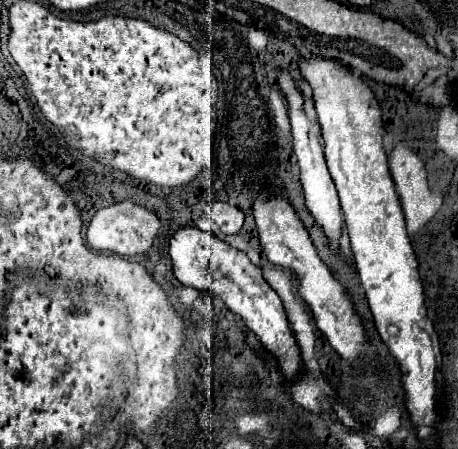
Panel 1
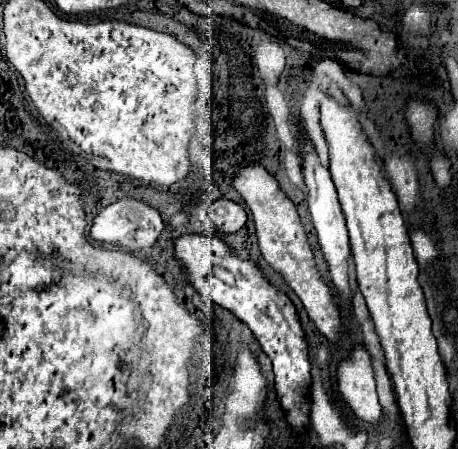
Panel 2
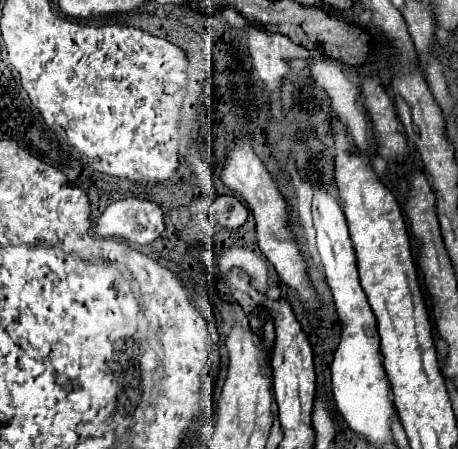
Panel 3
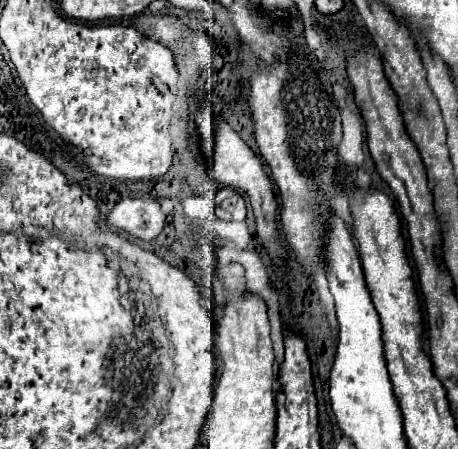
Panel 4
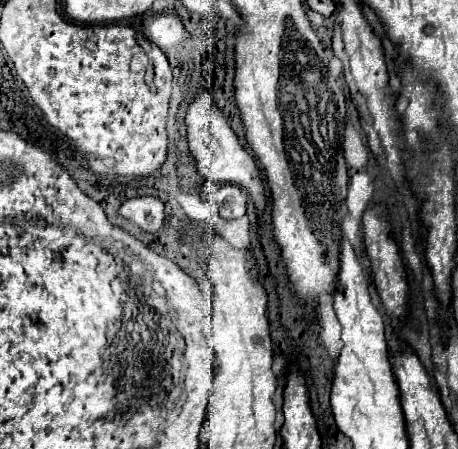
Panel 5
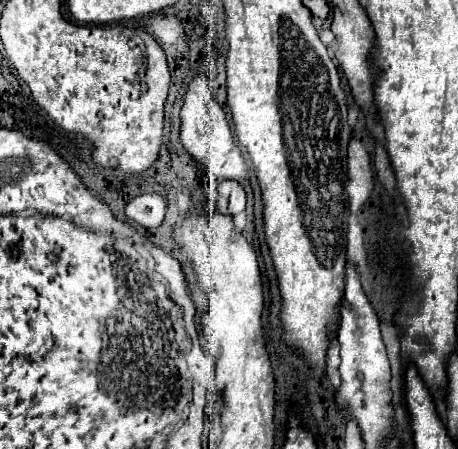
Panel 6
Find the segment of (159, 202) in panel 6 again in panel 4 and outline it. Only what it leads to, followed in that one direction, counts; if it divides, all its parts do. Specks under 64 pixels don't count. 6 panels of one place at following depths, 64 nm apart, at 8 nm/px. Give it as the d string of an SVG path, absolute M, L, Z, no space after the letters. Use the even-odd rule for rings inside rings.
M126 198L108 214L108 224L112 228L122 228L140 240L156 238L162 232L164 220L166 216L160 210L160 204L142 198Z

